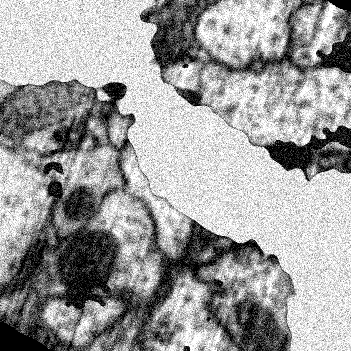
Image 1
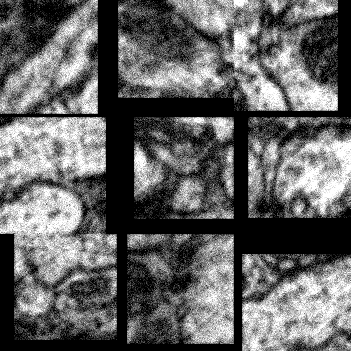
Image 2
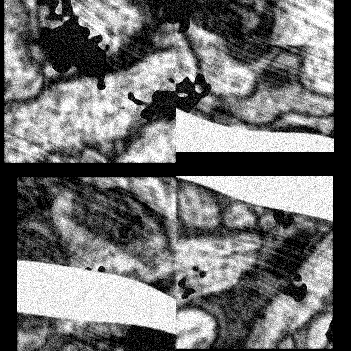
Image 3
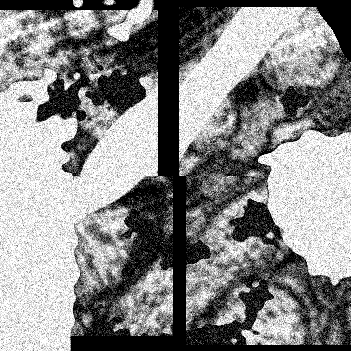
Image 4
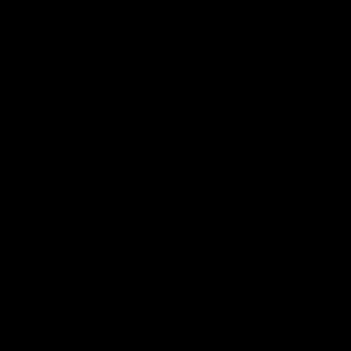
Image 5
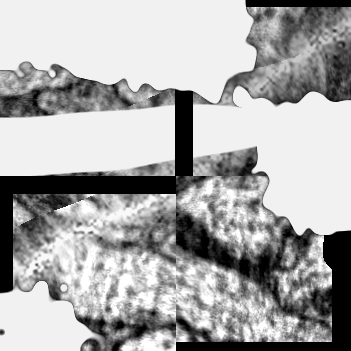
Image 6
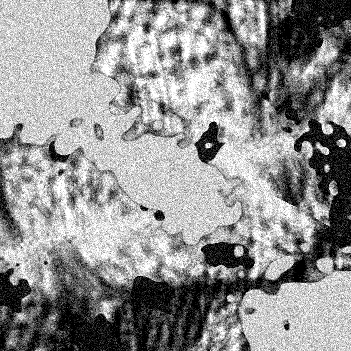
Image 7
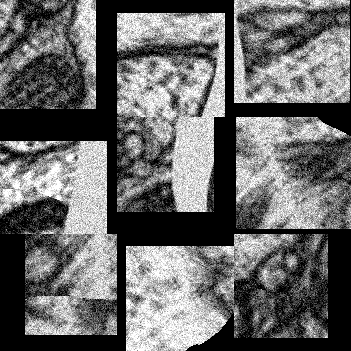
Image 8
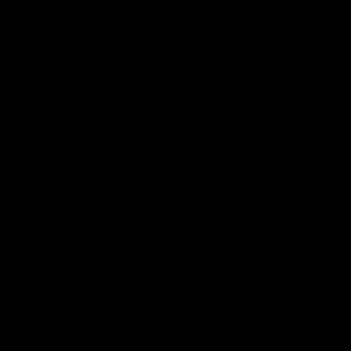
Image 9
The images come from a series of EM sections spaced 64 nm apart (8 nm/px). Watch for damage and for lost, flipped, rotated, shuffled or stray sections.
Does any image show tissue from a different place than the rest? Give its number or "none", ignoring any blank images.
7

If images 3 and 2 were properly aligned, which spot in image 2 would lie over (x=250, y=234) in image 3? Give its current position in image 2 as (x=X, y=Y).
(x=30, y=318)

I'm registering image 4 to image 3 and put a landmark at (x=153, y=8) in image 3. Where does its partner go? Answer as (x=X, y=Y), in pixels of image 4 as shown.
(x=146, y=203)

